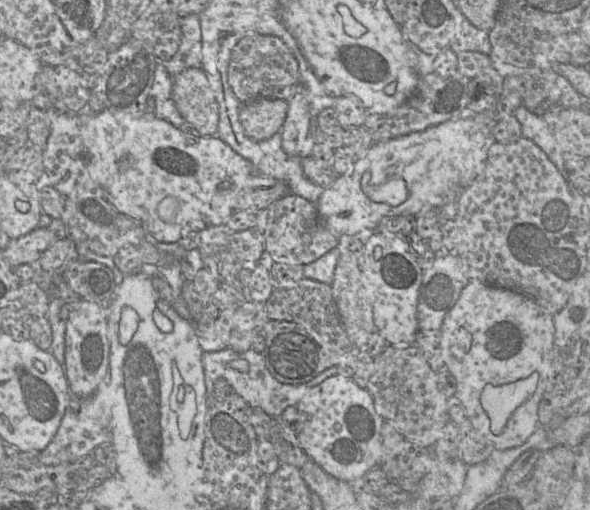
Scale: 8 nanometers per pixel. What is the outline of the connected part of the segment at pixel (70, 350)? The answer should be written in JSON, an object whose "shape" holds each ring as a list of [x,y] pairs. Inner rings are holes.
{"shape":[[[80,299],[74,302],[66,320],[65,375],[73,396],[87,397],[99,387],[109,370],[110,342],[108,339],[108,317],[97,302]]]}

